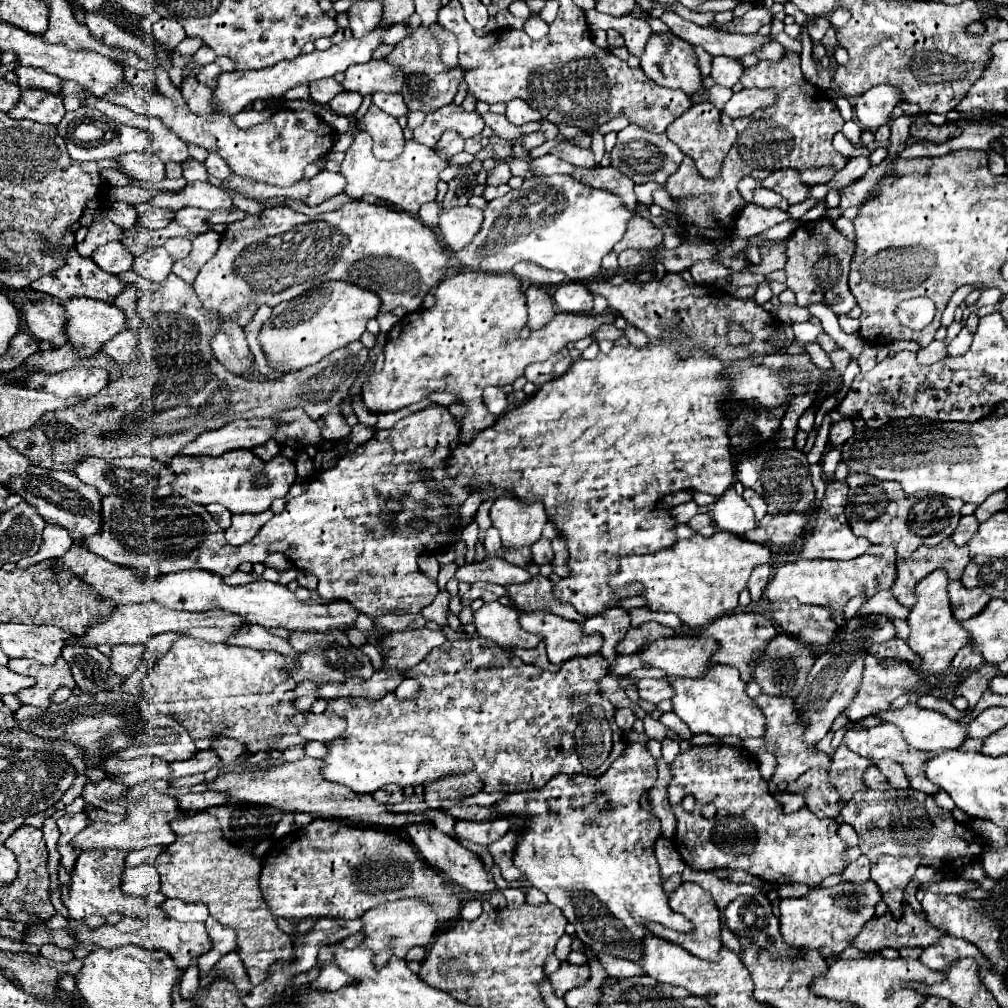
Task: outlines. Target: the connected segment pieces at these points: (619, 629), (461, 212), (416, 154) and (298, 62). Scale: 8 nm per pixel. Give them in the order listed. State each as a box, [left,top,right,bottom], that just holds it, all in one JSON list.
[[582,608,630,660],[436,206,482,250],[340,130,448,214],[214,24,386,114]]

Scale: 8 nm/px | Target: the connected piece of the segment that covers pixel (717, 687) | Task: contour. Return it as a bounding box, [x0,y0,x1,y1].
[666,664,764,738]

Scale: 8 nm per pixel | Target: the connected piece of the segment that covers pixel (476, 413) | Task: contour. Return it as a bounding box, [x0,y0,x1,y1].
[362,272,614,444]

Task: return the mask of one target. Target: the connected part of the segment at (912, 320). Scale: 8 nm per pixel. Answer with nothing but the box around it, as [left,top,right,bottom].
[896,298,934,330]

